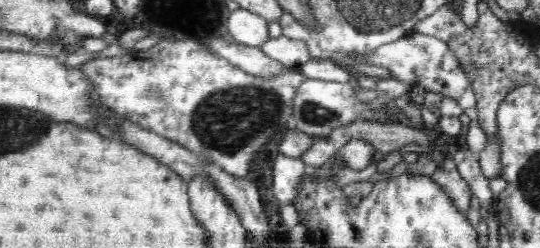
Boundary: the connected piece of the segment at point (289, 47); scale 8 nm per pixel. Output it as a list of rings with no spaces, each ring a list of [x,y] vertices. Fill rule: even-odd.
[[[284,35],[269,38],[264,41],[260,49],[267,56],[288,67],[299,68],[313,59],[304,40],[293,40]]]

